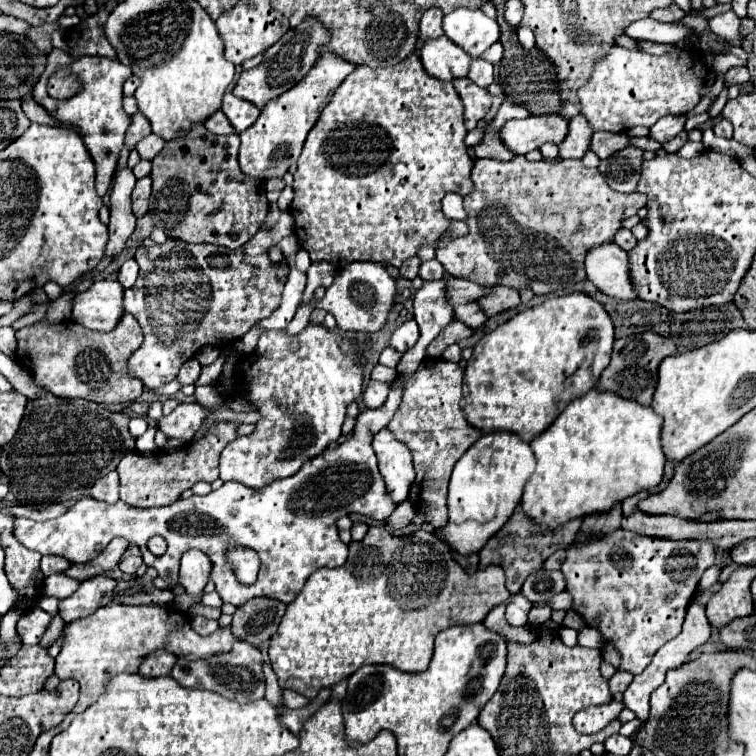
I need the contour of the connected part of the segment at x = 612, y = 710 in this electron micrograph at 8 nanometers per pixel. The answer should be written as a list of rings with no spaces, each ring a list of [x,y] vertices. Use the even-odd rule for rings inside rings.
[[[611,702],[611,704],[603,704],[603,706],[585,708],[585,710],[575,714],[573,726],[582,734],[594,734],[607,726],[613,718],[617,718],[621,710],[623,710],[621,702]]]

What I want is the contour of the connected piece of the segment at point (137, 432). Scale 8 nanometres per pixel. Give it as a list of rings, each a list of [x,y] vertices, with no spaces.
[[[131,416],[131,436],[139,438],[147,430],[147,420],[143,416]]]

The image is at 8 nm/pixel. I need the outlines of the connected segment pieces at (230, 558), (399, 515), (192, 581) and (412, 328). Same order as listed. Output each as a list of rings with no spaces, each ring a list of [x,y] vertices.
[[[229,546],[227,552],[225,552],[225,558],[229,562],[229,566],[233,568],[237,580],[241,584],[253,584],[257,580],[257,574],[259,574],[259,566],[261,566],[261,560],[257,558],[257,552],[255,550],[249,550],[247,546]]]
[[[409,500],[400,503],[393,514],[388,518],[388,525],[392,530],[399,530],[407,526],[417,512],[415,507]]]
[[[185,550],[181,556],[181,586],[189,594],[199,594],[203,592],[205,584],[209,582],[209,572],[211,572],[211,562],[201,550]]]
[[[411,318],[411,320],[405,320],[389,338],[389,346],[395,348],[397,352],[405,352],[409,350],[419,338],[419,326],[417,322]]]

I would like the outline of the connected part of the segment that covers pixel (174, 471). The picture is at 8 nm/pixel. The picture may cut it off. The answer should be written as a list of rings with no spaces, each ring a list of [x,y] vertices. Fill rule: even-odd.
[[[217,422],[211,424],[207,430],[207,436],[195,444],[185,444],[177,452],[155,452],[153,456],[141,456],[139,452],[127,452],[125,458],[121,458],[117,472],[121,478],[121,500],[133,507],[151,508],[169,506],[179,498],[179,494],[187,488],[191,488],[195,482],[205,480],[213,482],[219,478],[217,462],[221,450],[237,438],[237,422]]]

